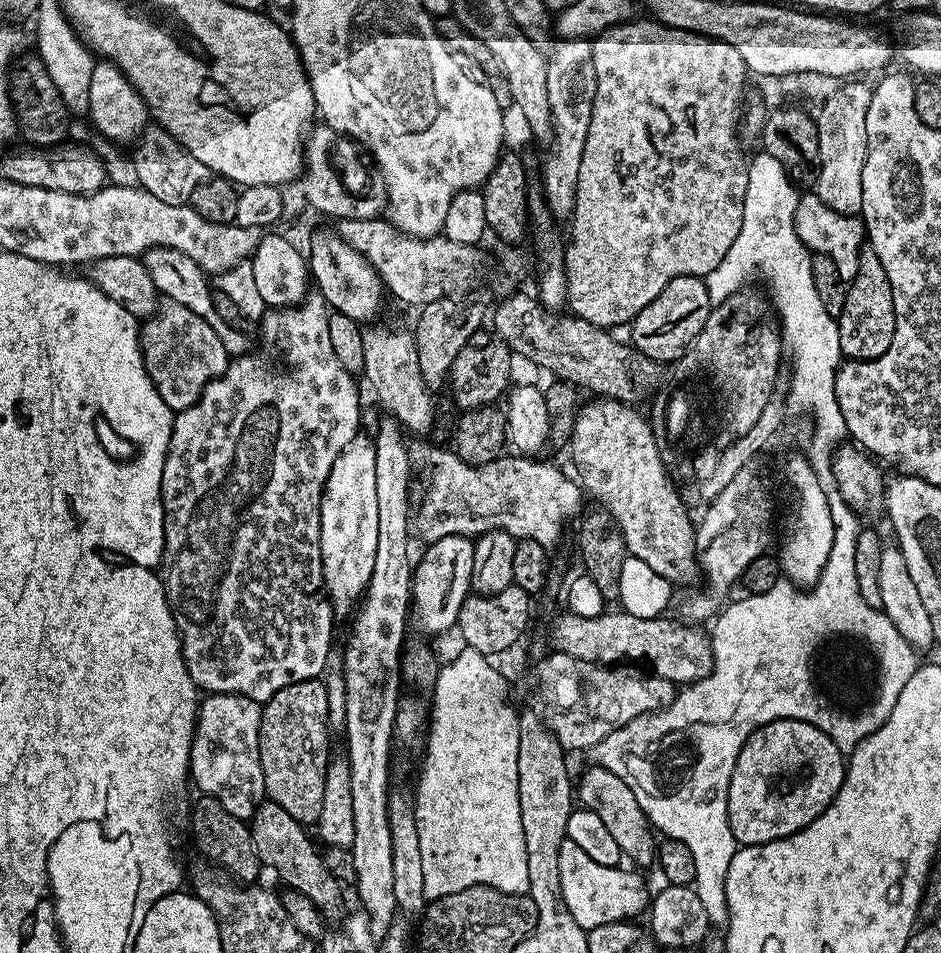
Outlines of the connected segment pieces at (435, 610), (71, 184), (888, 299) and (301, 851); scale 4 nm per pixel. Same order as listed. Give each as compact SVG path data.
M467 536L441 538L427 545L415 561L412 574L411 615L414 624L424 632L436 636L457 627L465 598L473 591L475 543Z
M61 142L55 146L36 146L33 152L20 152L4 164L3 175L16 184L25 184L46 190L62 190L66 194L94 194L105 187L109 169L99 154L87 143L68 144Z
M870 246L860 251L858 274L847 285L844 294L844 309L838 317L840 326L840 351L848 360L874 360L887 357L895 330L894 294L890 278L878 262L878 254Z
M265 799L263 804L258 805L250 821L256 856L265 869L273 868L288 883L286 885L289 889L308 895L319 912L336 912L340 908L342 886L332 877L330 870L326 870L323 855L318 848L316 852L315 846L312 845L313 837L310 838L304 833L303 826L305 827L297 817L286 814L282 806L278 806L273 800Z

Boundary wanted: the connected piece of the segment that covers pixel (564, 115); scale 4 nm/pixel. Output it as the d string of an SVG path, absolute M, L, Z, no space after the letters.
M589 39L558 42L556 50L548 58L547 96L553 122L554 150L549 158L543 160L544 181L542 187L546 193L548 207L553 217L571 217L575 206L575 192L578 186L578 172L583 156L589 126L591 124L594 96L596 94L596 73L592 43Z

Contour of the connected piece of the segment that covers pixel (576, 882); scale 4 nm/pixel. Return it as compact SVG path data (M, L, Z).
M567 838L562 842L562 850L558 850L558 878L562 878L566 910L570 910L574 922L586 930L619 920L631 921L636 918L632 916L643 913L650 904L650 891L638 873L627 872L624 866L602 866Z

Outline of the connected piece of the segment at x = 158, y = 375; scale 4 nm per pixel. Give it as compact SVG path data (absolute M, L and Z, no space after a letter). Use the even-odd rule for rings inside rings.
M164 302L159 305L158 311L143 321L140 329L140 349L146 370L150 374L150 382L162 394L162 402L172 409L173 413L184 412L204 392L204 387L212 380L217 378L228 369L230 357L226 346L222 346L222 338L214 334L214 326L206 322L206 318L198 318L194 310L186 310L186 306Z

